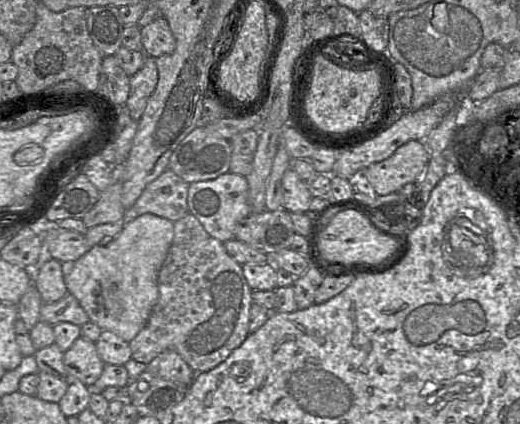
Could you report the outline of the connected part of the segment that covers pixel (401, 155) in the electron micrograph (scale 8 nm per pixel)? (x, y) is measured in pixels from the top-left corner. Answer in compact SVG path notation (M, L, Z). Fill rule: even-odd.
M410 140L387 159L367 167L367 178L377 195L386 196L420 179L431 158L424 141Z

